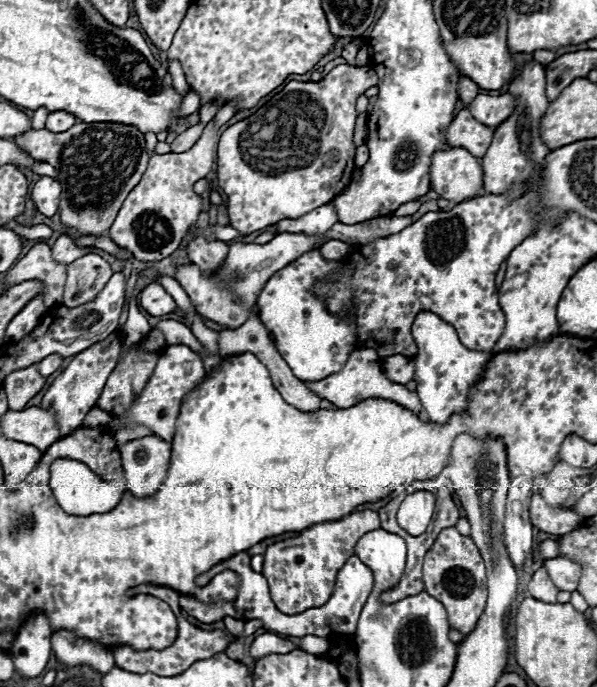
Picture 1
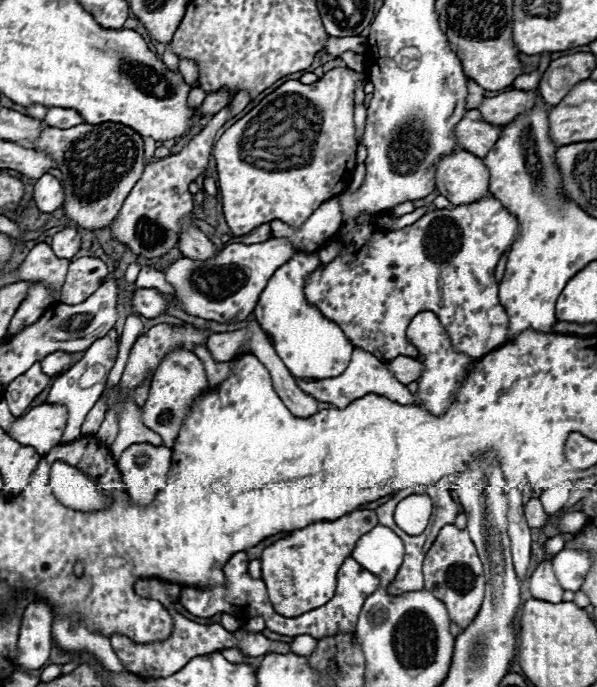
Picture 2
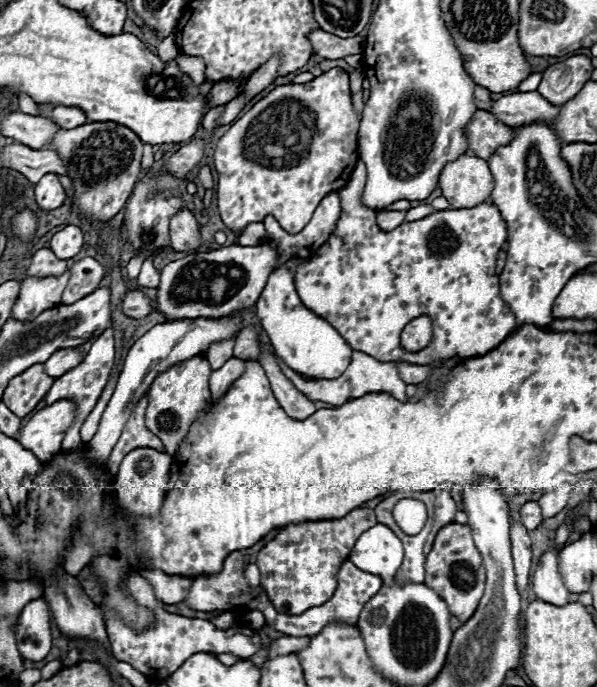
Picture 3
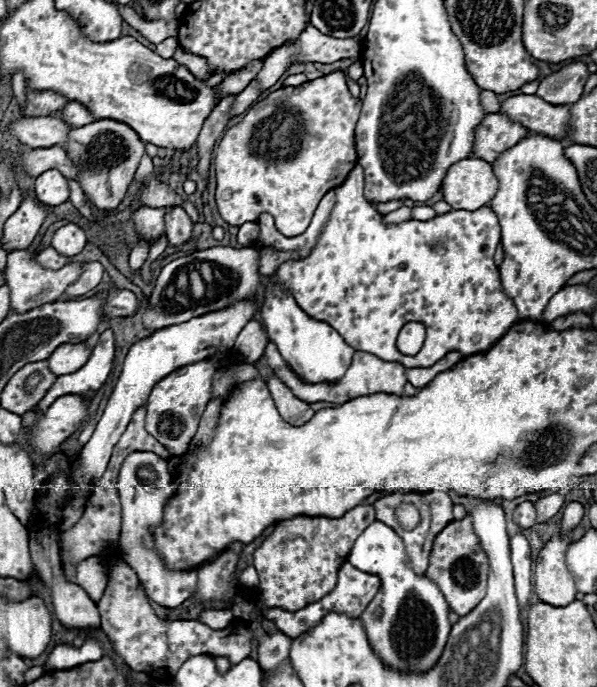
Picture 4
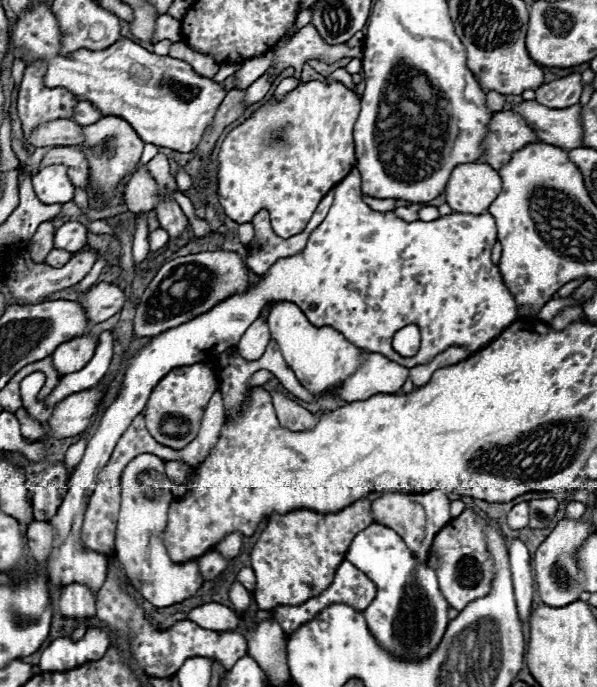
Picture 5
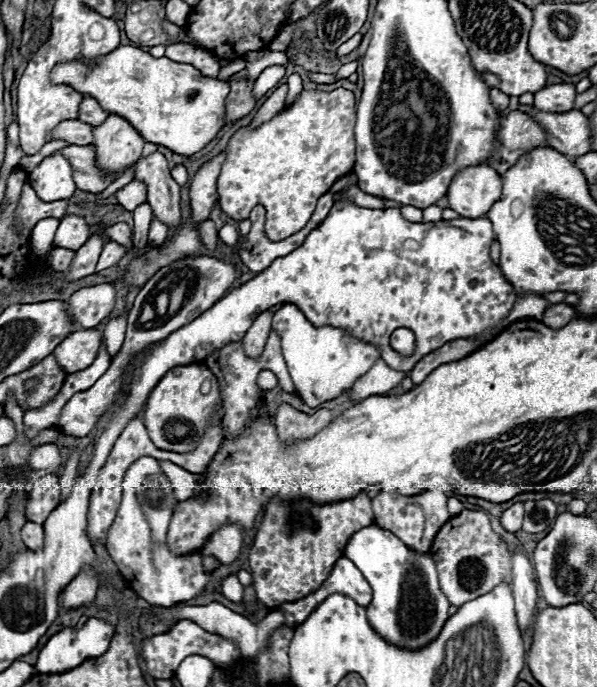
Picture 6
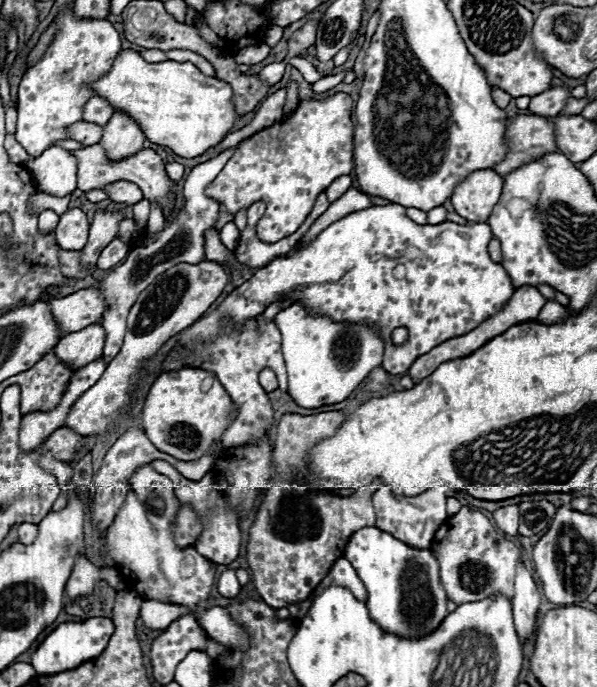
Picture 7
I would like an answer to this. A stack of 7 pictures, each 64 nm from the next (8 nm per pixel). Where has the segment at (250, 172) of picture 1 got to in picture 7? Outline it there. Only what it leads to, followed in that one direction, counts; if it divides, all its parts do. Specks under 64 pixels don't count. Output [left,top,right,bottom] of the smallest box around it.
[206,94,352,244]

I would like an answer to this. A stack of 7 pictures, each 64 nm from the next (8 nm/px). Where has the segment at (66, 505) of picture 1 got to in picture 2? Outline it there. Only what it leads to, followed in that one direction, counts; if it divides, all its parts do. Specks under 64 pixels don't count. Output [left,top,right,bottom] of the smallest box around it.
[50,462,104,510]

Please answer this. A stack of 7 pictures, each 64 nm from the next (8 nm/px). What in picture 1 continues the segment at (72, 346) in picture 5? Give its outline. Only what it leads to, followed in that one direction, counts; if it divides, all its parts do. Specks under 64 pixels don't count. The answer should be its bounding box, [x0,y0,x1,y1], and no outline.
[38,354,64,376]

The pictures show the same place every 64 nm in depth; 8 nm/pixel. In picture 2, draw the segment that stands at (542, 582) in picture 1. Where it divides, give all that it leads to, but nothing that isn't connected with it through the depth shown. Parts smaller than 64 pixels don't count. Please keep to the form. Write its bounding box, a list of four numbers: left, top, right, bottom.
[530,558,564,604]

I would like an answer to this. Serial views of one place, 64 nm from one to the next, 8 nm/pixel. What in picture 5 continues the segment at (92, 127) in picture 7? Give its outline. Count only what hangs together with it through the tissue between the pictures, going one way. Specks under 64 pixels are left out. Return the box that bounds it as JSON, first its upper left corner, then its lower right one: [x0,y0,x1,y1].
[30,120,84,146]

